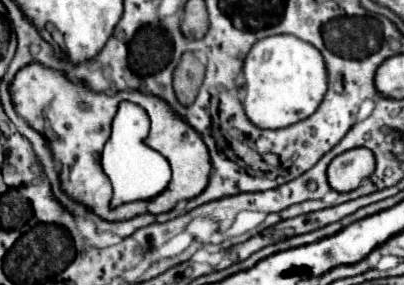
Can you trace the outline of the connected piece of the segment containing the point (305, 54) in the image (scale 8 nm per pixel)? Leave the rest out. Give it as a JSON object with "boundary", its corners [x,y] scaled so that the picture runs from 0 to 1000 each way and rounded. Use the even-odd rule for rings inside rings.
{"boundary":[[[718,119],[639,140],[604,204],[599,253],[609,274],[604,393],[629,442],[653,456],[688,456],[757,421],[782,393],[812,309],[797,189],[772,154]]]}

